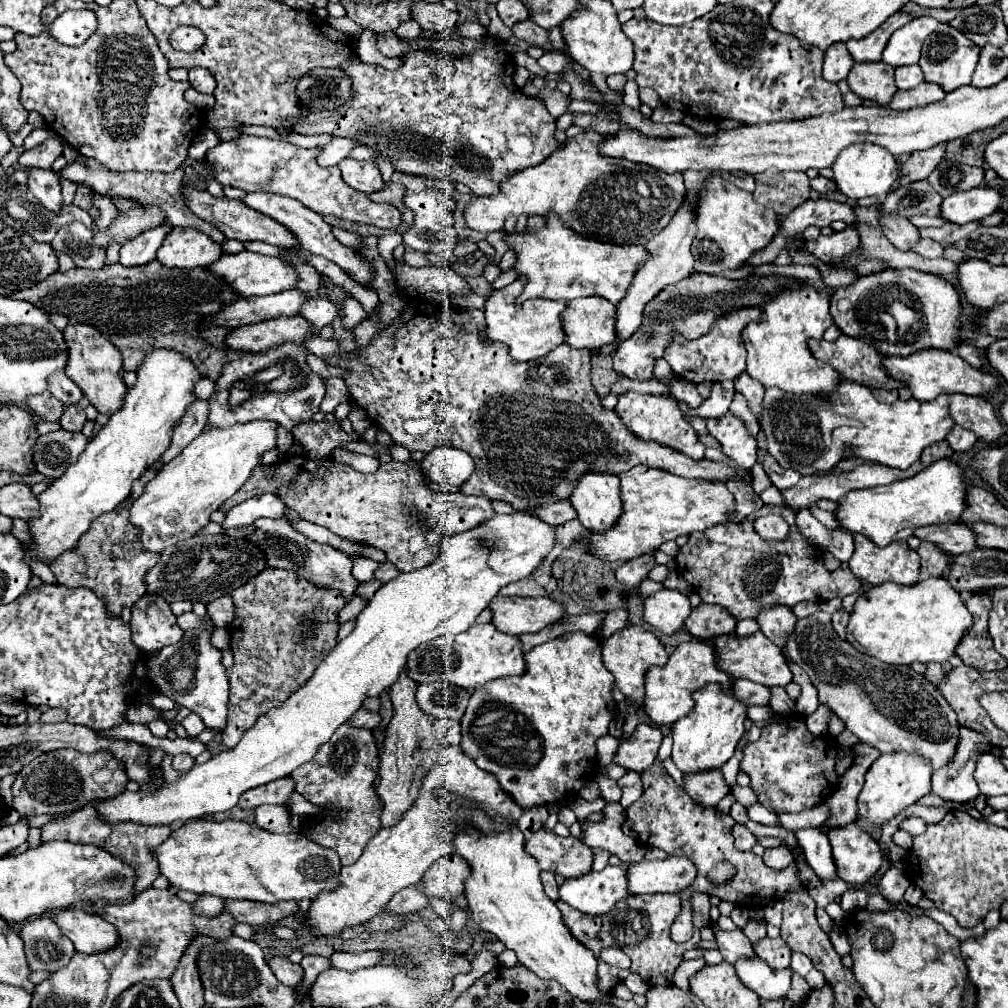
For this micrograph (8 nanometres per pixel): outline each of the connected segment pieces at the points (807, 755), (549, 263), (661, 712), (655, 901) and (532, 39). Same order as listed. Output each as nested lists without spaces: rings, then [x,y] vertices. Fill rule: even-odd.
[[[791,714],[783,718],[783,722],[763,726],[761,738],[745,744],[739,768],[751,778],[751,788],[765,808],[773,810],[775,814],[801,812],[829,798],[837,784],[835,740],[827,734],[809,734],[805,728],[805,718]]]
[[[545,214],[543,218],[545,226],[541,230],[531,230],[529,226],[525,226],[523,232],[505,232],[505,242],[517,258],[513,270],[517,272],[517,278],[527,278],[527,284],[517,302],[525,302],[531,298],[573,300],[581,296],[601,296],[617,304],[625,296],[629,280],[633,280],[633,268],[637,268],[637,264],[645,258],[645,248],[635,244],[615,246],[589,240],[565,228],[557,220],[557,216]]]
[[[705,642],[679,644],[665,666],[653,666],[645,672],[645,698],[641,706],[655,726],[671,726],[675,720],[693,710],[691,692],[705,684],[721,684],[723,688],[731,688],[729,676],[725,676],[725,672],[717,672],[713,664],[713,646]]]
[[[695,892],[691,896],[691,908],[693,908],[693,938],[685,944],[673,944],[669,940],[669,926],[673,924],[677,912],[679,912],[679,896],[677,894],[629,894],[625,900],[619,900],[611,912],[605,916],[581,916],[581,912],[569,908],[567,904],[557,902],[557,908],[561,910],[563,924],[569,928],[569,932],[587,946],[595,956],[599,956],[601,948],[615,946],[623,950],[627,956],[631,956],[631,968],[629,972],[637,972],[649,986],[659,984],[671,984],[675,968],[683,960],[683,952],[691,950],[699,944],[701,928],[711,924],[709,918],[709,896]]]
[[[525,20],[521,24],[515,24],[513,26],[513,34],[519,38],[519,40],[525,40],[527,44],[531,46],[537,46],[537,48],[543,48],[545,52],[563,52],[563,54],[569,54],[567,48],[553,48],[549,46],[549,32],[537,24],[533,24],[531,20]]]

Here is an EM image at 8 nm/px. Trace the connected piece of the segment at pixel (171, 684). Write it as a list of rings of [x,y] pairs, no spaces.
[[[203,624],[203,628],[187,632],[181,642],[165,646],[155,658],[147,660],[147,670],[151,682],[159,688],[161,694],[173,702],[189,708],[199,714],[205,728],[223,732],[227,726],[227,700],[229,700],[229,682],[225,668],[221,664],[221,652],[209,644],[209,636],[215,624]]]

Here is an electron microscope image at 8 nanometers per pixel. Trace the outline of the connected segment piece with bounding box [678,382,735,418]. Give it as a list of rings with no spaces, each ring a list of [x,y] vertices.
[[[721,382],[721,384],[711,384],[711,396],[699,408],[691,409],[682,400],[678,400],[678,405],[687,416],[715,418],[715,416],[723,416],[729,410],[733,396],[735,396],[733,382]]]

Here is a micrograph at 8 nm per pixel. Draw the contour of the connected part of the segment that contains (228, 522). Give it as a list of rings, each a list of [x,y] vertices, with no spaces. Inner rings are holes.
[[[261,494],[231,508],[221,528],[223,532],[227,532],[229,528],[249,526],[253,524],[253,520],[259,520],[259,518],[279,518],[279,516],[281,518],[287,516],[283,502],[275,494]]]

